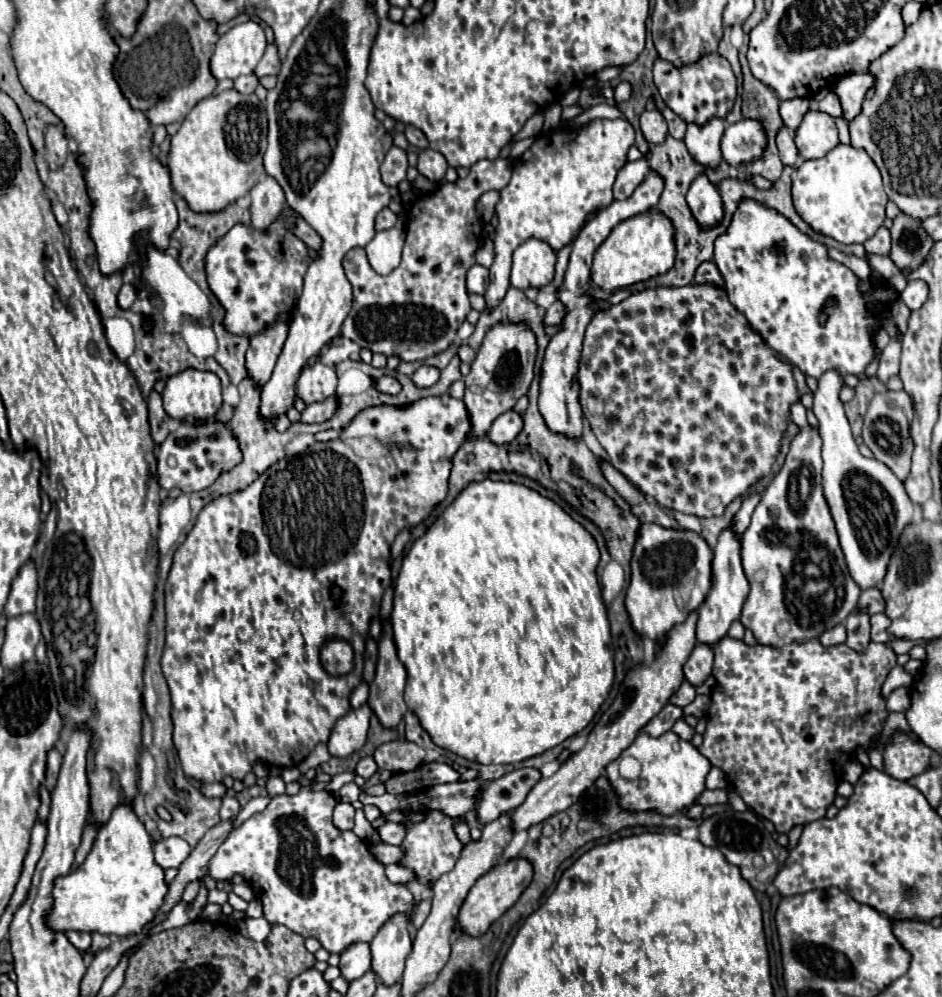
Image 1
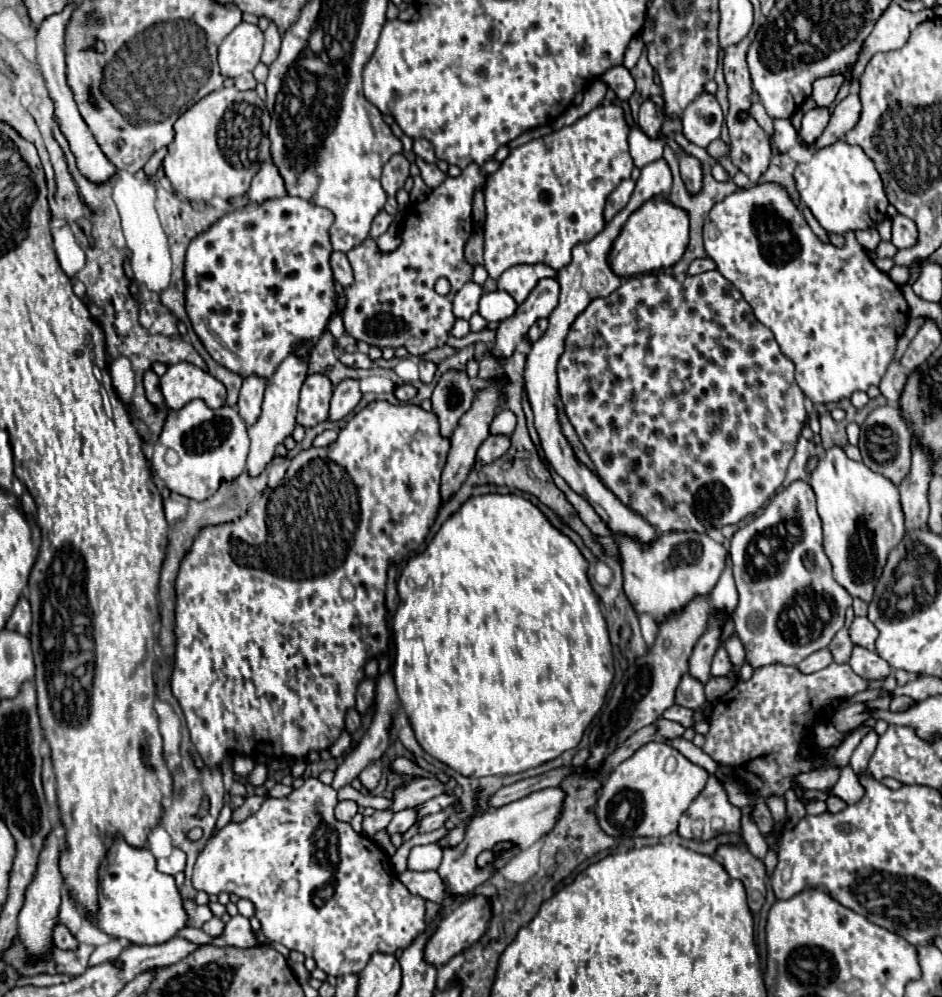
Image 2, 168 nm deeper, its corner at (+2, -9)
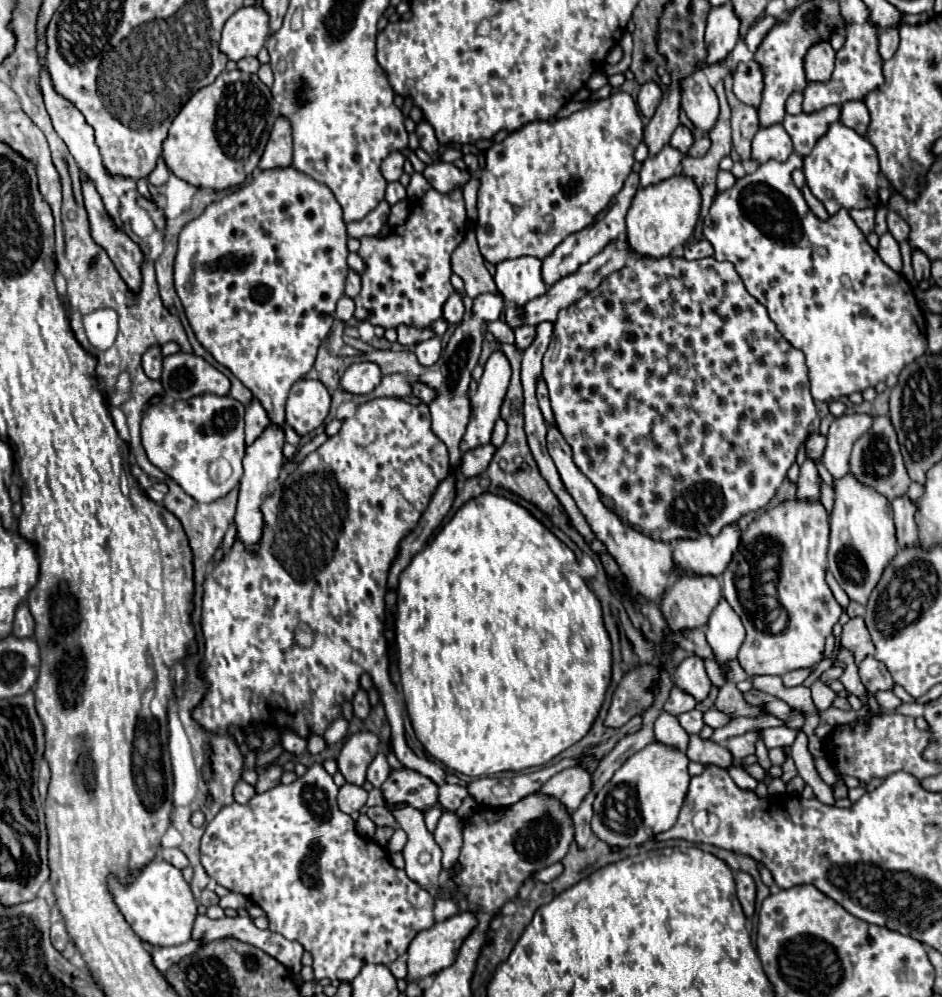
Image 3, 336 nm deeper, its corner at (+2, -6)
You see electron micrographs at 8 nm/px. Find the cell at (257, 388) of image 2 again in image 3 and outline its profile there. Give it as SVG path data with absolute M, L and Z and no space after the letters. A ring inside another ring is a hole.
M252 398L250 404L246 406L244 420L246 420L246 444L252 444L270 422L264 406L256 398Z

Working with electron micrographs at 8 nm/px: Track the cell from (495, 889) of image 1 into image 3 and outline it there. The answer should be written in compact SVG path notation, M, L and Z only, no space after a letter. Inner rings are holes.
M462 910L462 912L454 914L452 918L436 922L428 930L422 930L412 940L412 944L408 948L408 980L412 980L412 978L420 980L420 978L426 978L434 972L440 972L442 968L450 966L454 962L454 958L458 956L458 950L460 950L462 942L470 936L470 932L476 928L476 924L478 924L476 914L472 914L468 910Z

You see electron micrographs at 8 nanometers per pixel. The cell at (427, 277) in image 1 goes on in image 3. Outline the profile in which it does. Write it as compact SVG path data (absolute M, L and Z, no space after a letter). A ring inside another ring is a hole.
M430 188L424 198L412 206L406 222L396 226L384 238L360 238L358 256L362 256L366 270L362 274L362 290L354 298L354 316L372 326L398 328L400 324L414 328L430 328L432 322L442 318L442 306L454 292L450 284L450 254L464 240L466 234L466 208L462 188L440 194Z

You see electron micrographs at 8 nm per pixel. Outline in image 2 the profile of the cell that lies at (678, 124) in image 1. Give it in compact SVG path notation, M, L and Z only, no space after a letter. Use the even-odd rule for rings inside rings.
M676 133L674 140L688 153L694 155L700 162L710 163L711 166L718 165L719 160L710 157L707 151L690 143L682 133Z

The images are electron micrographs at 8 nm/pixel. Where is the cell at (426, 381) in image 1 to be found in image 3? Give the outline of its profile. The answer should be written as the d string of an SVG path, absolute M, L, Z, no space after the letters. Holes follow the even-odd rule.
M432 338L416 346L416 358L422 366L432 366L440 358L440 350L442 350L440 338Z

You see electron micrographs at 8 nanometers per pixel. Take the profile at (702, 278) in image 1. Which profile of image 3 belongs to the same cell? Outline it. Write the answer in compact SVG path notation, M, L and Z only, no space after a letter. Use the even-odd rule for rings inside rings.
M706 240L690 242L690 246L684 250L686 260L702 260L702 258L708 258L708 256L714 256L714 250L712 250L710 242L706 242Z

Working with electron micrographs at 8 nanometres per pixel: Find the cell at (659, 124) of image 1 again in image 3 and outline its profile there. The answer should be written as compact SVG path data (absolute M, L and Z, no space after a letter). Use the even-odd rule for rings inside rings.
M646 82L646 84L640 88L640 94L638 94L638 108L640 108L640 112L642 112L648 120L654 116L654 110L658 108L660 98L662 98L662 90L660 90L658 84Z

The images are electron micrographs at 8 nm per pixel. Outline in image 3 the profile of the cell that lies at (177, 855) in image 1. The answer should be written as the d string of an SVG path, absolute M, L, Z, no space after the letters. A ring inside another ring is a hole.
M164 848L162 850L162 858L166 860L166 862L170 862L172 866L176 866L176 868L184 868L184 866L188 866L188 858L182 854L182 850L178 850L178 848Z

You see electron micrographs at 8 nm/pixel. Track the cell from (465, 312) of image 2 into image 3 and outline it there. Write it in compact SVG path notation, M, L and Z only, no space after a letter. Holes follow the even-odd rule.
M454 292L454 294L446 300L446 304L444 304L444 318L446 318L450 324L462 322L462 318L464 318L464 302L462 302L460 292Z

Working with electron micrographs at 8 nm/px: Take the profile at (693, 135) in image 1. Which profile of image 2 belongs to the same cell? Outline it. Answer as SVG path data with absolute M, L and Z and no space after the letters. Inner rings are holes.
M702 91L682 115L684 137L698 147L706 147L710 141L720 137L724 117L716 97L708 91Z

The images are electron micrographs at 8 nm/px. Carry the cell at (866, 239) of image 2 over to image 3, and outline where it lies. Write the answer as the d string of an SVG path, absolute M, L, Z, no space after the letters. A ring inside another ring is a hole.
M866 208L866 210L850 210L852 220L856 222L856 226L862 230L862 234L870 234L874 232L874 210Z

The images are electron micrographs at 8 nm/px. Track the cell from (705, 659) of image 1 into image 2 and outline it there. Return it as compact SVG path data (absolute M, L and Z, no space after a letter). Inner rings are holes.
M684 675L680 679L680 685L676 689L676 697L674 697L676 705L680 707L688 707L692 711L696 711L698 707L702 707L706 703L704 697L704 685L700 681L694 681L690 675Z

